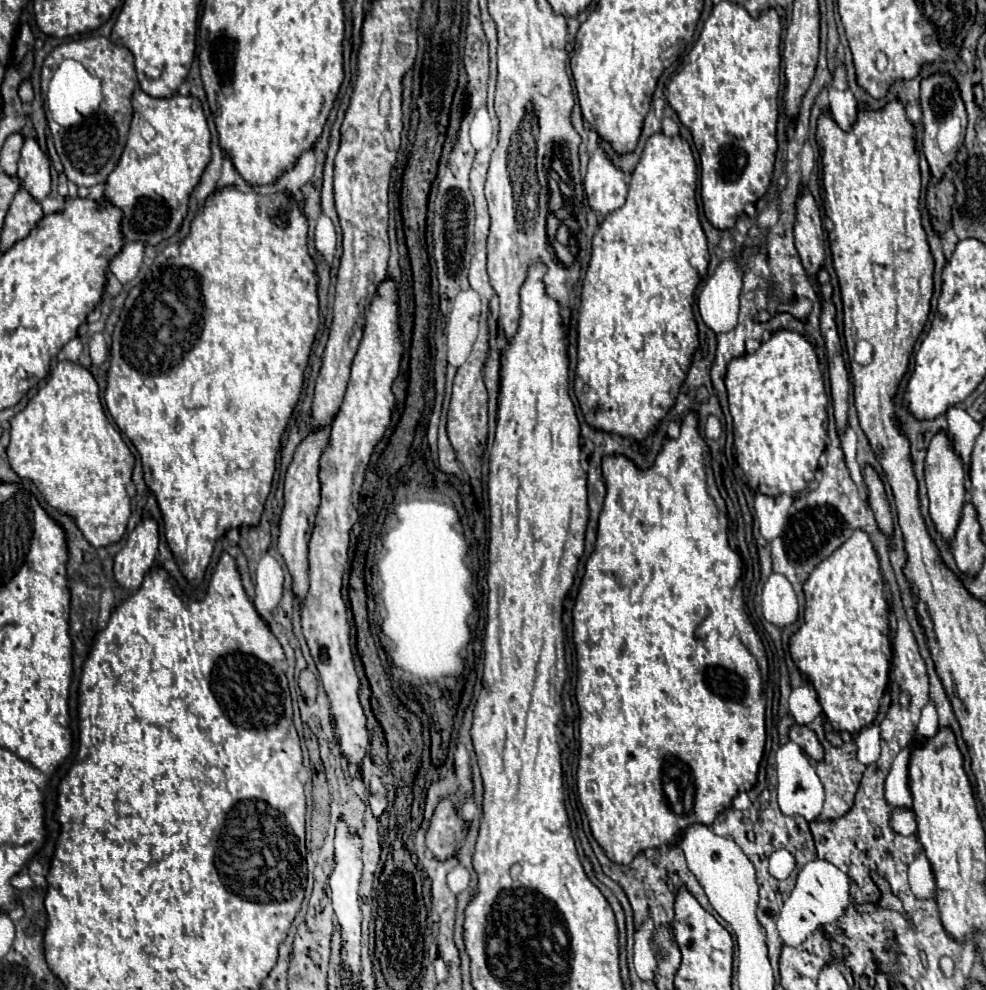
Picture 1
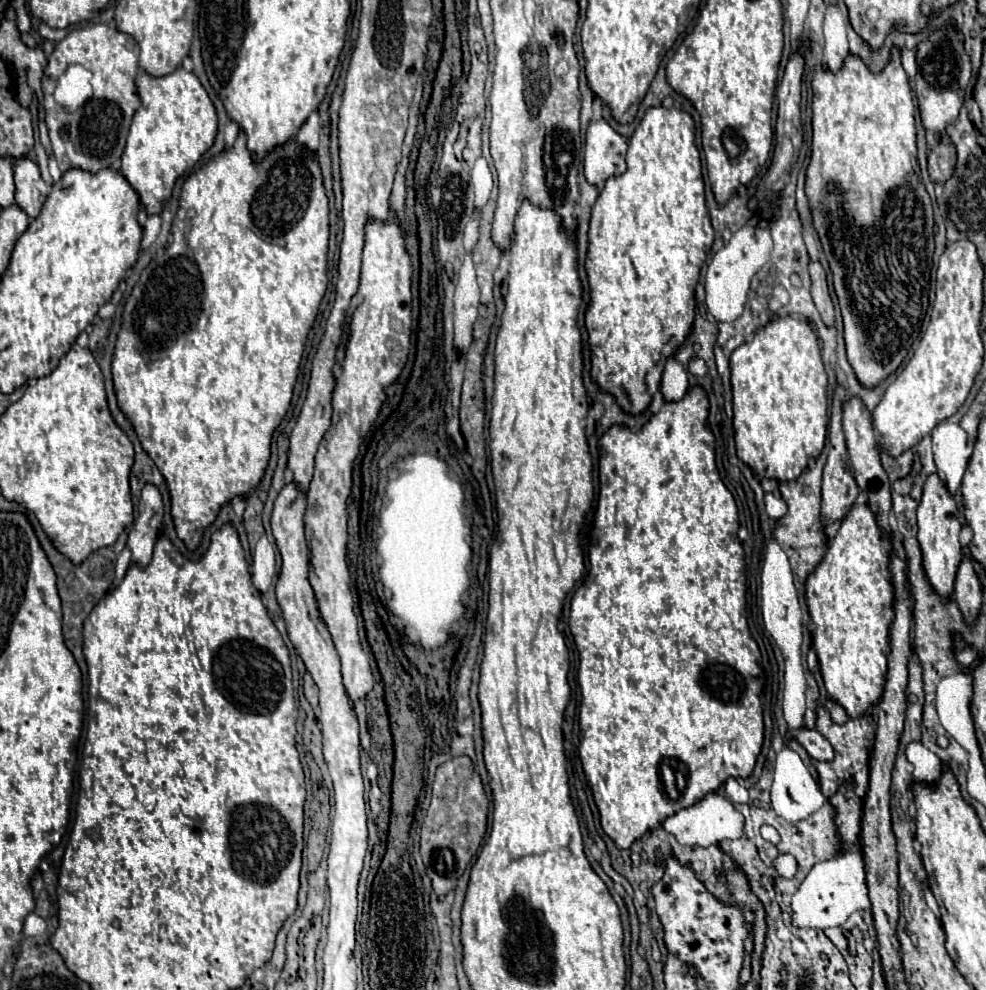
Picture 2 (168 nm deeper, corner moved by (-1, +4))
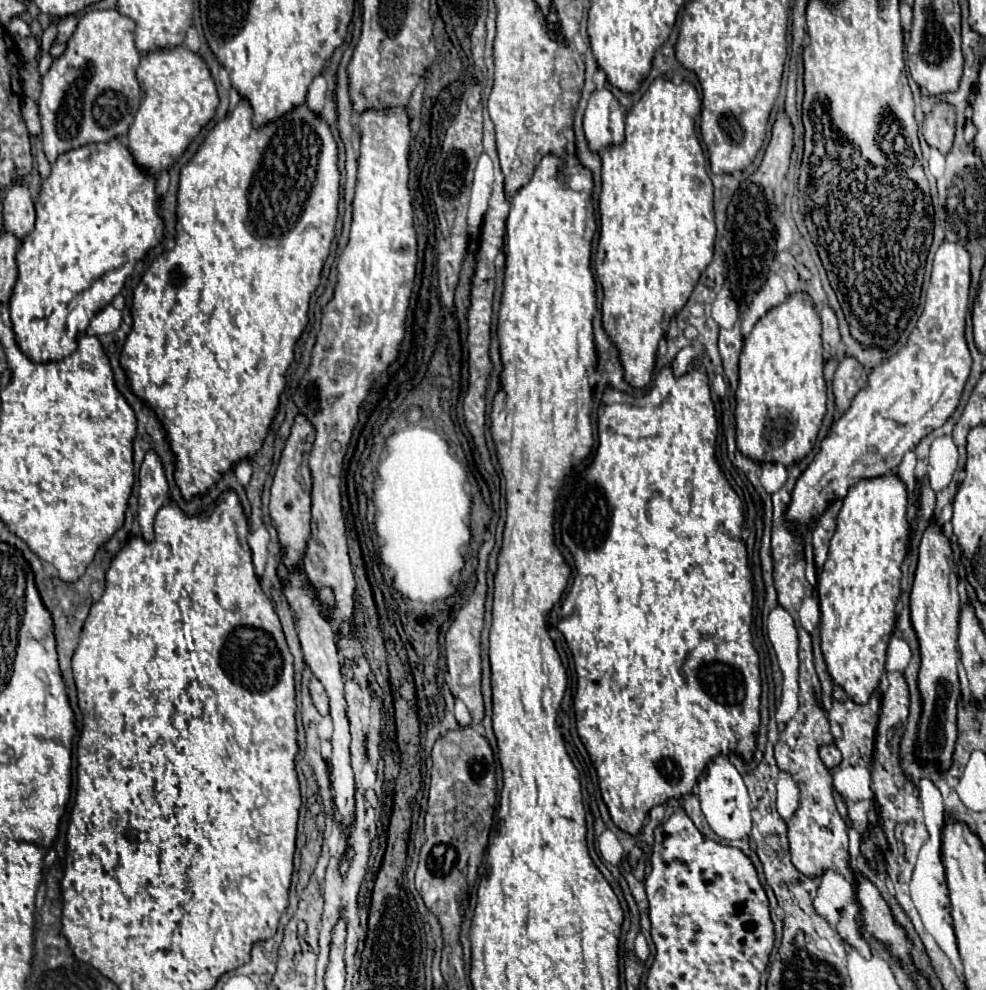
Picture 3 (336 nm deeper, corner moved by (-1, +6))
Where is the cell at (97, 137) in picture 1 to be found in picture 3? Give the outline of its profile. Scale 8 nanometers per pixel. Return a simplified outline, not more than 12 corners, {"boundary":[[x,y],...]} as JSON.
{"boundary":[[91,10],[43,76],[47,160],[125,136],[135,22]]}

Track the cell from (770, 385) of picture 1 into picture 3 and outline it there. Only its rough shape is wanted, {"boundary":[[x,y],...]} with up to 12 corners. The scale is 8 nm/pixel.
{"boundary":[[795,292],[743,344],[737,448],[805,458],[825,416],[821,320]]}

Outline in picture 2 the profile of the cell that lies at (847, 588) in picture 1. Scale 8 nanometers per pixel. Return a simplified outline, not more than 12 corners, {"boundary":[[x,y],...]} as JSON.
{"boundary":[[855,504],[805,582],[825,688],[881,696],[891,544]]}

